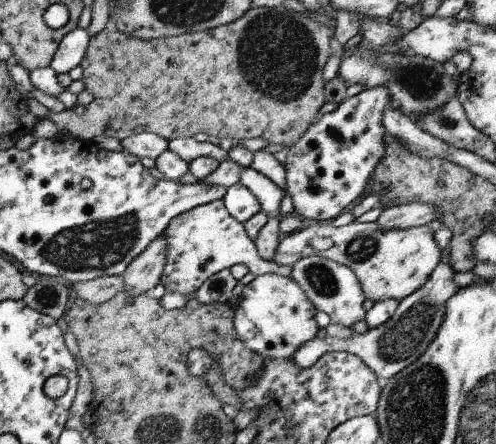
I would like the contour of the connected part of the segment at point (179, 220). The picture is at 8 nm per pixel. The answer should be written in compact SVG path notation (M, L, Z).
M211 201L205 205L193 206L185 213L177 214L163 230L163 238L167 242L165 248L165 264L159 283L165 292L177 292L183 296L193 297L194 292L209 276L233 266L243 264L253 276L273 273L290 277L292 266L277 264L273 261L261 260L256 246L245 234L242 222L237 222L225 210L222 201Z

